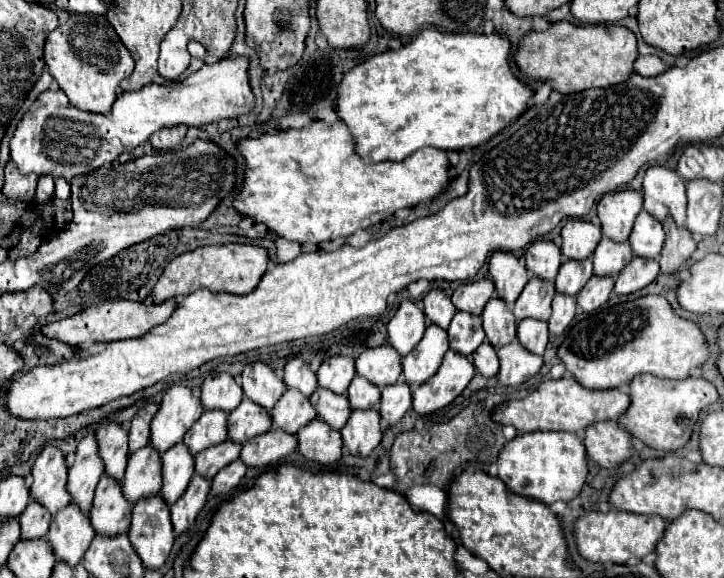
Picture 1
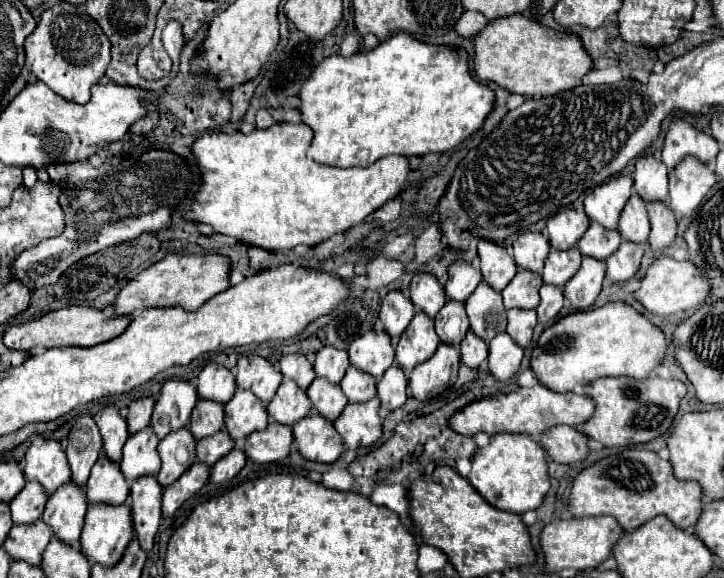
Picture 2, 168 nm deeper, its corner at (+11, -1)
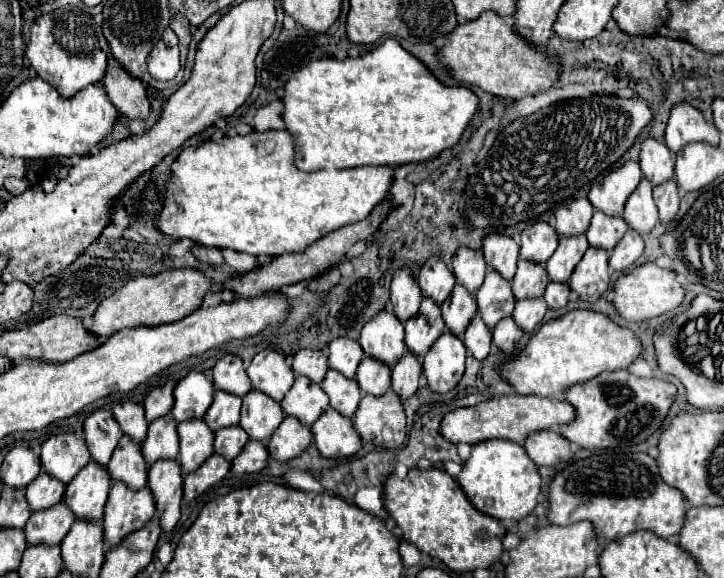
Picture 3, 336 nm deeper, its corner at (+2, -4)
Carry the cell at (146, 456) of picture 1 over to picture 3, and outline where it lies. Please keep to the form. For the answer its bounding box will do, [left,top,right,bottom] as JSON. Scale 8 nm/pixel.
[143,413,179,465]

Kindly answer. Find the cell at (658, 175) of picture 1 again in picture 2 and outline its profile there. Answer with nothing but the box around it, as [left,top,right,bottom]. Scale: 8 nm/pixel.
[634,156,668,202]

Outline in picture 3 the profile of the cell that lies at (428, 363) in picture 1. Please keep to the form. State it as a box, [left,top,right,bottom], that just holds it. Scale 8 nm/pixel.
[405,297,445,357]

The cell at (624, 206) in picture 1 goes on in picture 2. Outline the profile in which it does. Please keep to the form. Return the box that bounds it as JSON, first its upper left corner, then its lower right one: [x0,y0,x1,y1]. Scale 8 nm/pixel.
[584,176,634,230]

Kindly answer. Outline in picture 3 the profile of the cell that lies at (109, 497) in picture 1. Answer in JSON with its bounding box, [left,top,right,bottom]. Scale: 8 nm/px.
[107,435,147,489]

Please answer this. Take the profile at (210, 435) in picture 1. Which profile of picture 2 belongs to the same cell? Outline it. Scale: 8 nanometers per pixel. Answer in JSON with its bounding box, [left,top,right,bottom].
[188,400,224,440]

